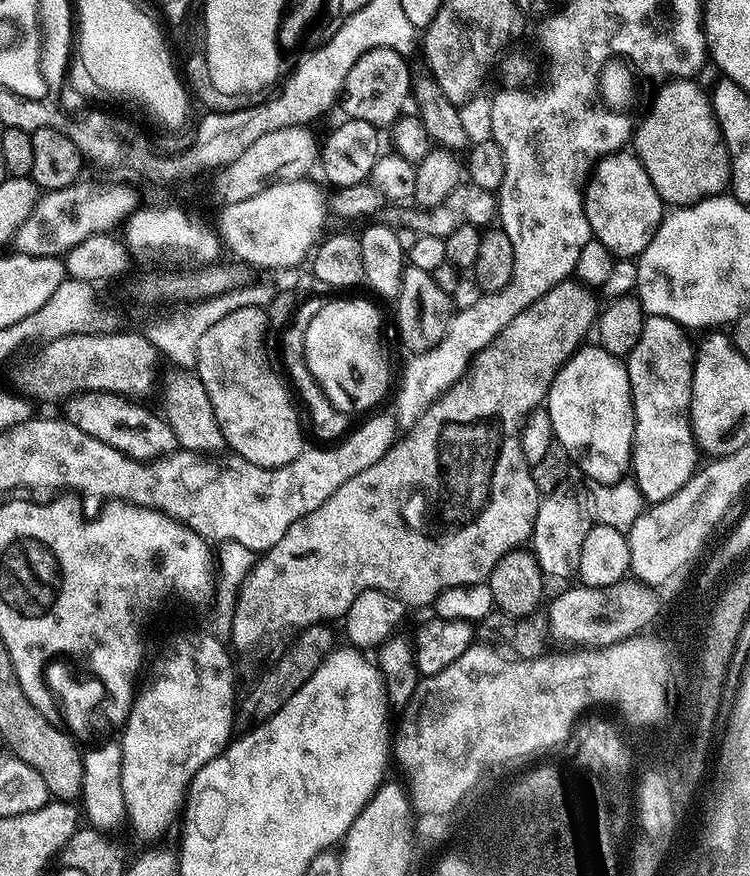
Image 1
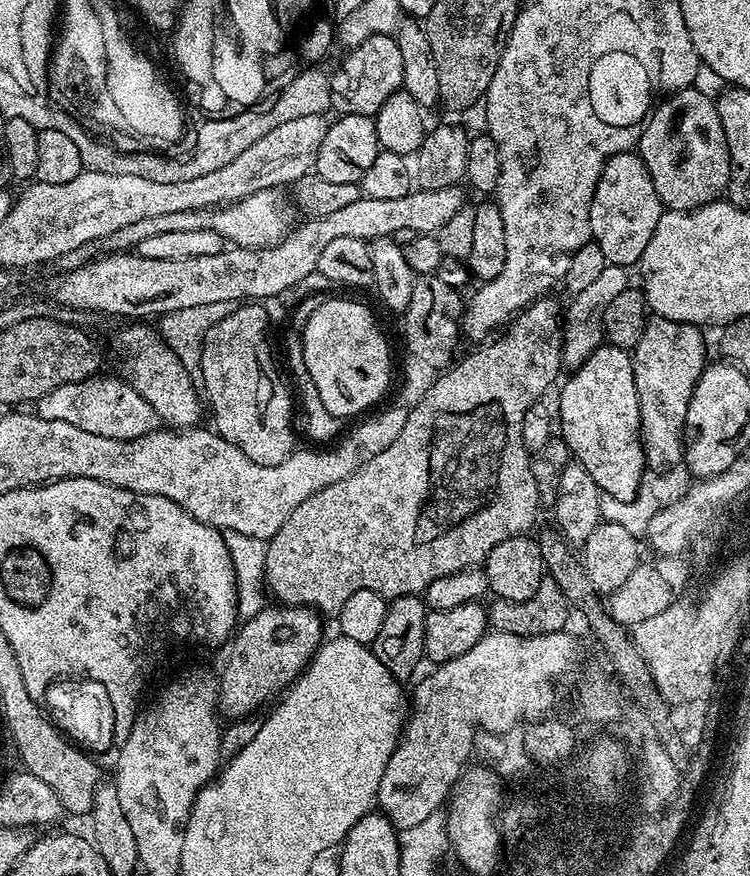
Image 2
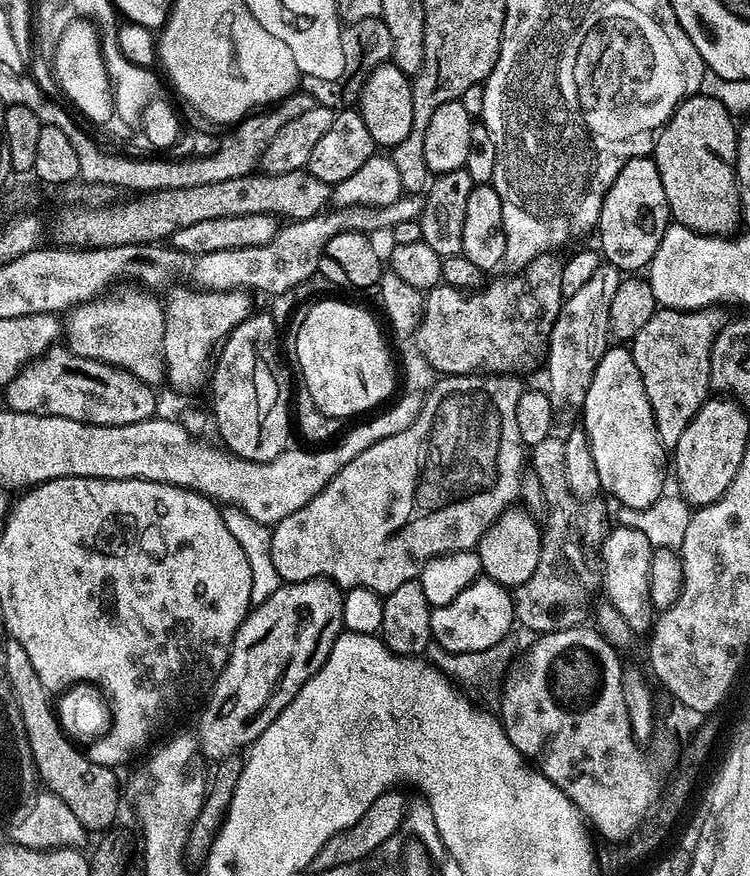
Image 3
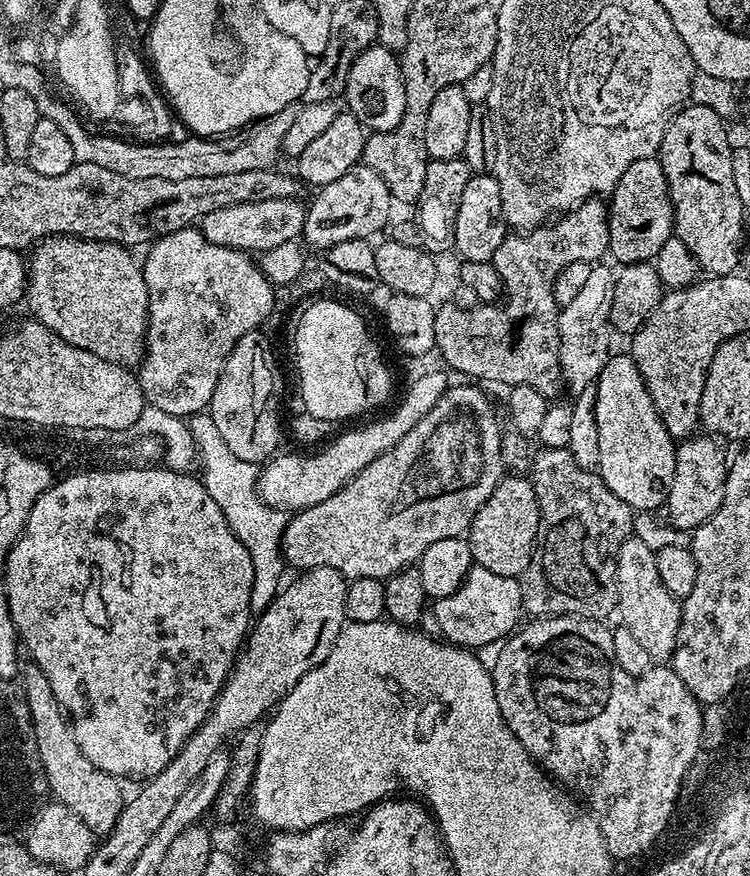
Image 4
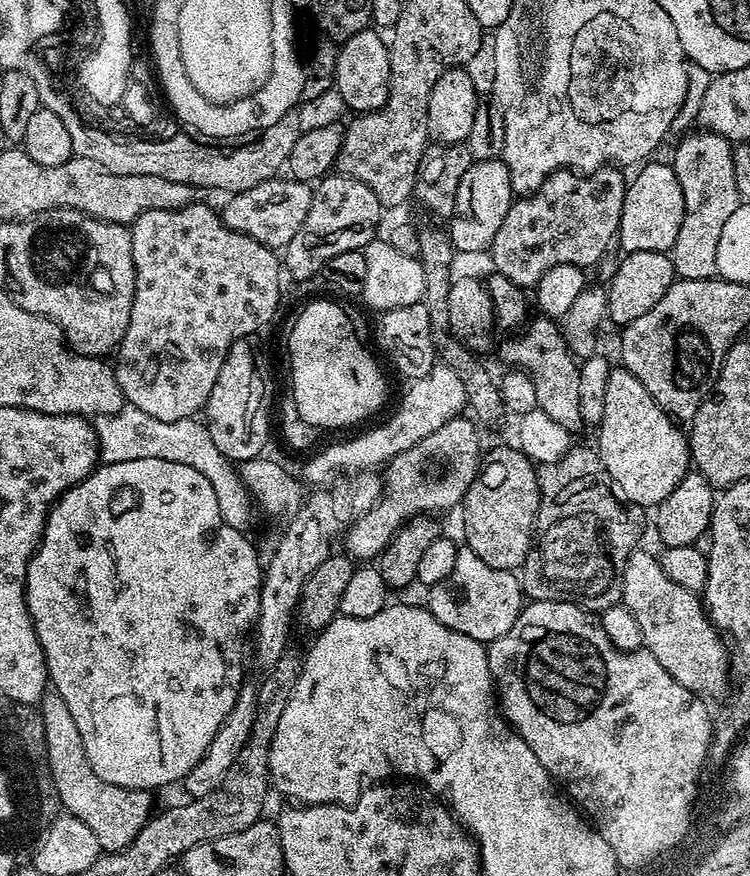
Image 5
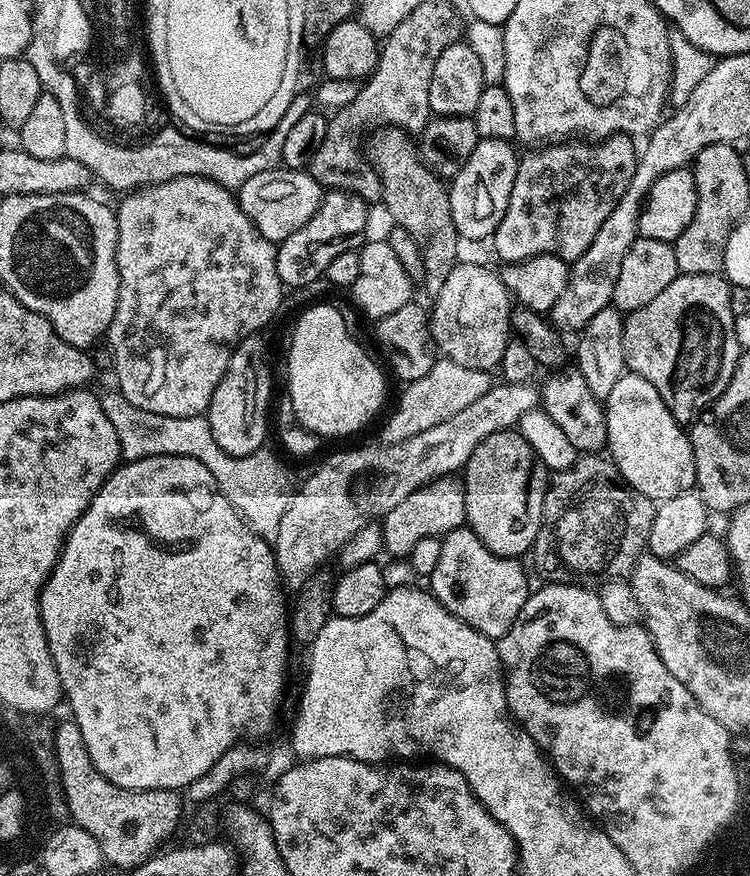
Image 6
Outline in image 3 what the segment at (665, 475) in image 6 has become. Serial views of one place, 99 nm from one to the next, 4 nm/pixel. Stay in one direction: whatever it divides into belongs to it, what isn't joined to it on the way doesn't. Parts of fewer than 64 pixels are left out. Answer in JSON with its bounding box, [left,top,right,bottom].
[582,346,666,509]

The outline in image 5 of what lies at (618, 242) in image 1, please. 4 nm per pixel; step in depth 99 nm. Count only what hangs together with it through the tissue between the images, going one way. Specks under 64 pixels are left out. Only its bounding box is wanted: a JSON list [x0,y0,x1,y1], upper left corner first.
[618,163,684,253]

